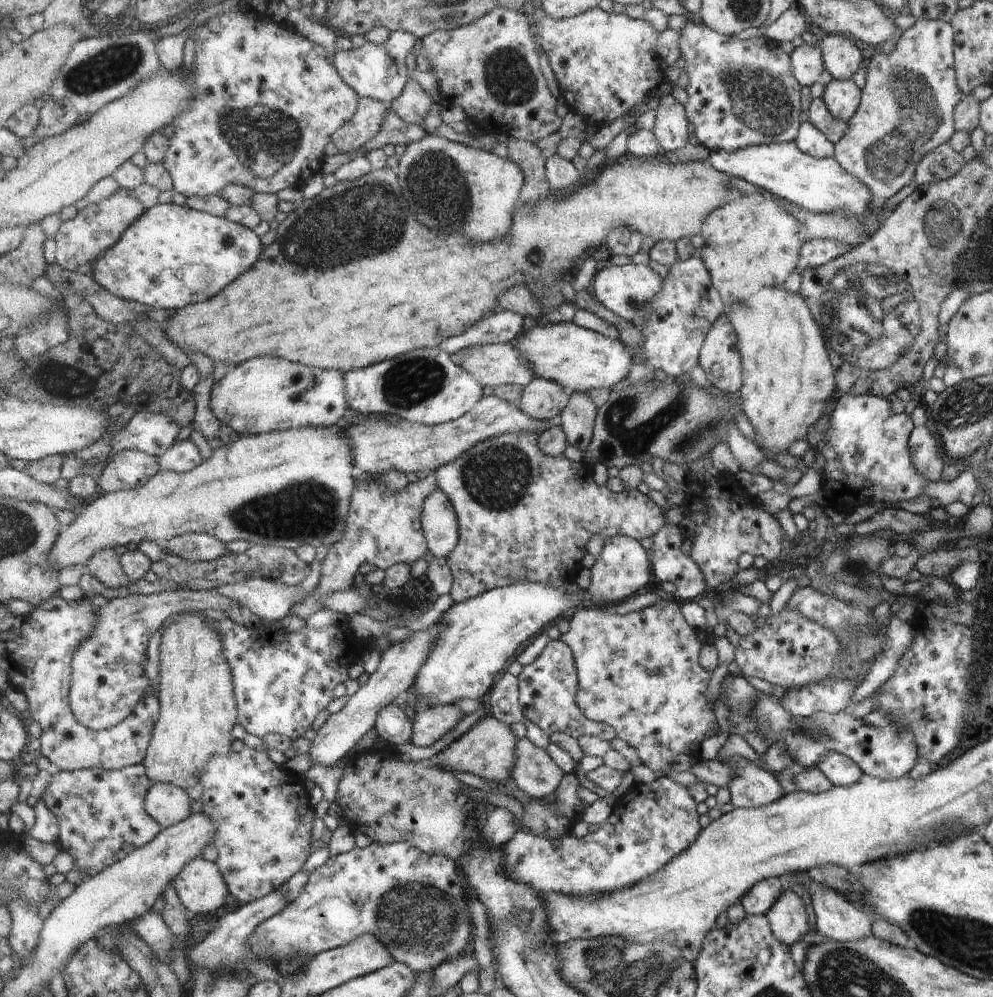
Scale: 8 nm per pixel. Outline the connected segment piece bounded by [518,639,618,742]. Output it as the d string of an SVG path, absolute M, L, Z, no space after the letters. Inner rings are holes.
M563 640L551 641L547 648L530 665L525 665L519 677L520 703L528 722L535 723L547 735L555 732L567 733L576 739L583 735L593 735L607 742L617 738L617 732L609 724L592 721L581 712L577 704L577 692L580 691L580 680L576 657L572 648ZM562 670L565 680L557 680L555 672Z

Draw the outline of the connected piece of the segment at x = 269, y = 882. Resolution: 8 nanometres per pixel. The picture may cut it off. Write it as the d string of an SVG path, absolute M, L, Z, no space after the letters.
M245 746L240 752L231 751L223 756L211 756L205 770L199 776L199 784L202 787L202 812L205 812L217 826L214 844L219 852L217 866L224 876L229 892L243 905L261 900L277 891L304 868L305 862L312 855L311 836L316 814L315 808L311 806L311 793L302 780L303 778L291 770L273 762L266 750L255 750Z

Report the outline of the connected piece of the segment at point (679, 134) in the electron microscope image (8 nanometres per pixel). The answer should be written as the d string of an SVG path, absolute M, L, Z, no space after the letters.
M671 93L660 97L655 127L652 131L667 152L683 150L689 144L687 110Z

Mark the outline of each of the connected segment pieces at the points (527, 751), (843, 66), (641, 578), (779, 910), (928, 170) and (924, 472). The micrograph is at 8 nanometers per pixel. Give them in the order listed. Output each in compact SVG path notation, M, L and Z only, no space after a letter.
M527 737L518 740L512 778L515 785L532 799L554 794L565 778L564 773L547 749L535 746Z
M827 34L818 40L824 69L835 80L849 80L863 66L863 58L852 38Z
M627 535L605 537L604 547L590 570L591 584L588 588L592 597L590 604L601 608L631 598L635 592L639 592L654 580L651 577L651 565L652 560L647 556L647 549L635 538Z
M784 885L781 894L775 898L772 907L764 914L771 934L785 946L795 944L797 940L807 938L808 946L815 946L828 940L817 931L809 932L809 922L801 899Z
M947 143L940 144L917 162L913 180L919 185L946 180L957 174L963 164L960 152L955 152Z
M924 425L912 428L907 438L909 462L925 480L939 481L943 465L948 462L931 432Z

